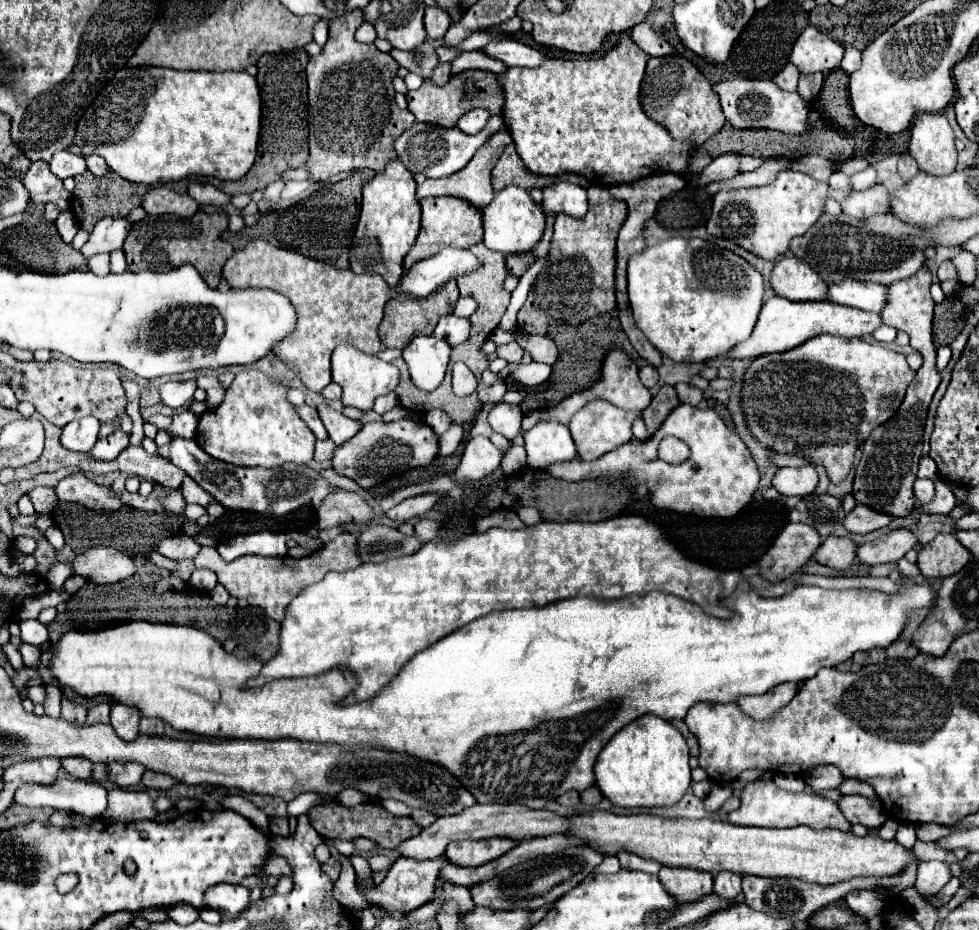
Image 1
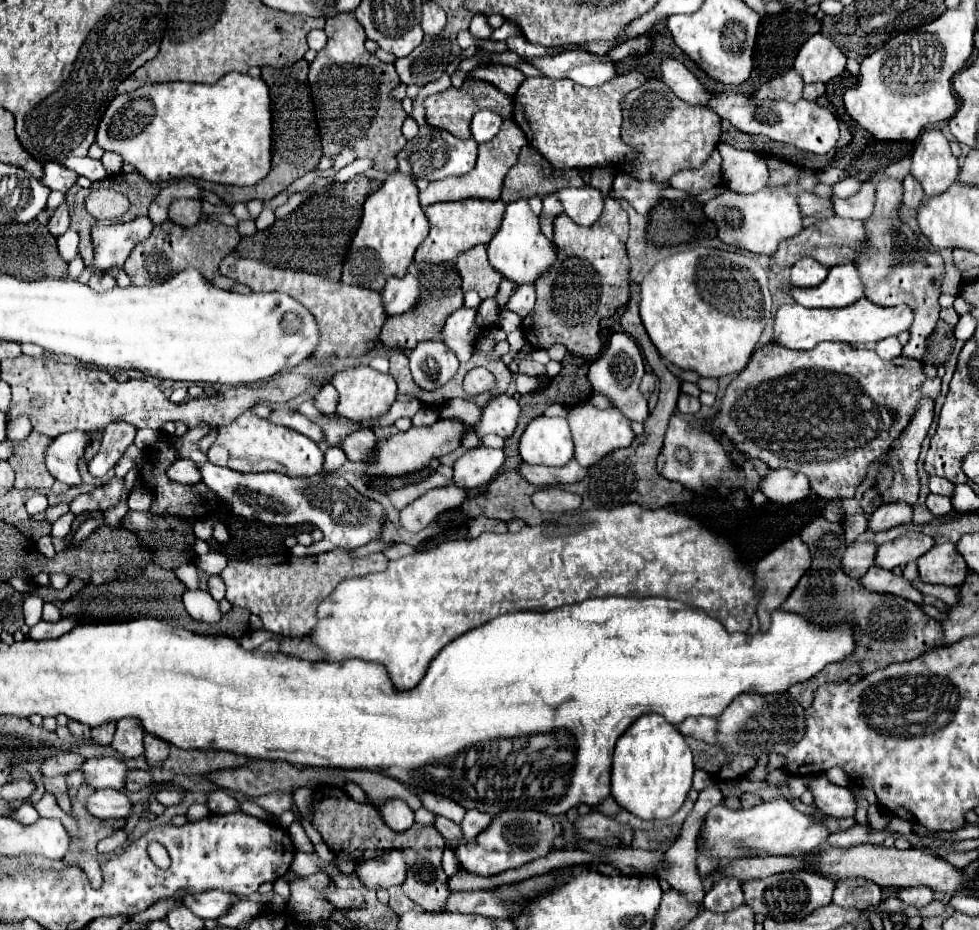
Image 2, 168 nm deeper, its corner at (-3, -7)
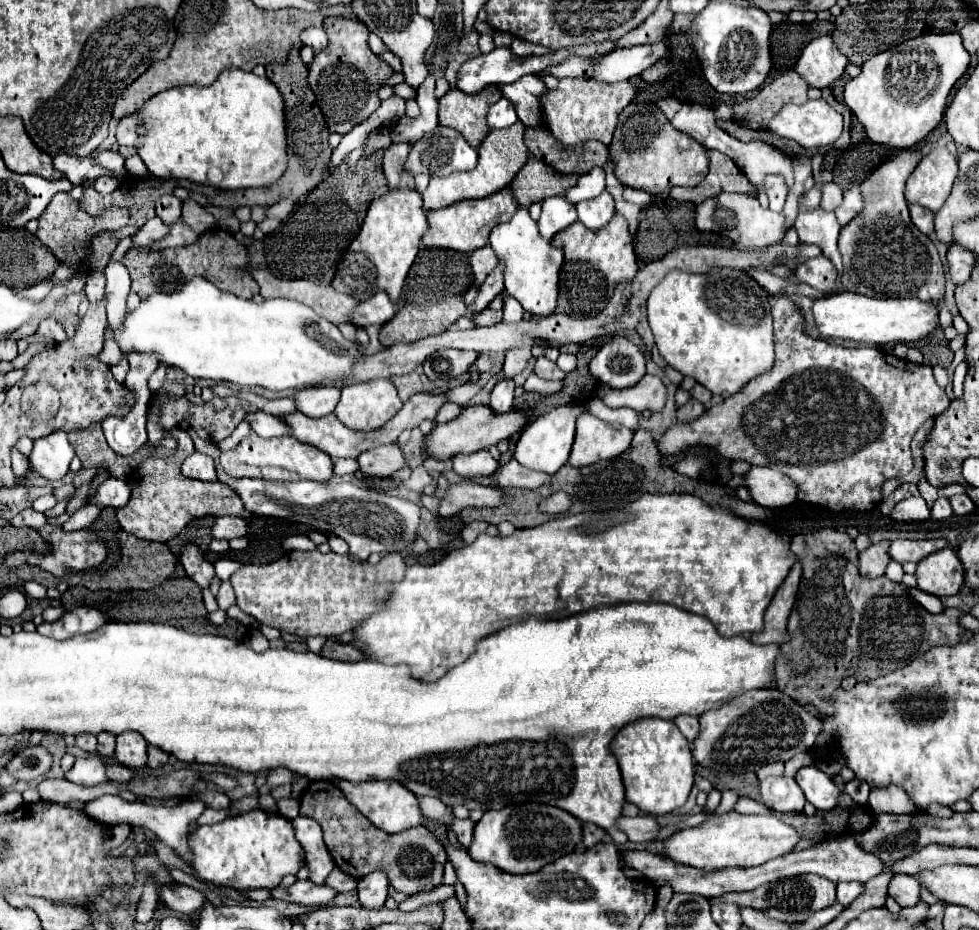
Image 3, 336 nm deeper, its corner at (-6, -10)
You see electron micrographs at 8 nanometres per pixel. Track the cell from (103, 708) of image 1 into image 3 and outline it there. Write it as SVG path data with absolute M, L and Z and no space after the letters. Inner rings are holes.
M102 732L98 734L98 754L104 758L114 756L114 744L116 744L116 736L110 732Z

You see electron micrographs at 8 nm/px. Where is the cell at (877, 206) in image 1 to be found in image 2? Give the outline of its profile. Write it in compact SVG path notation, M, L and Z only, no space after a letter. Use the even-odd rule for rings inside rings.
M871 181L861 183L861 189L847 199L833 199L833 211L843 219L865 221L871 217L873 205L875 205L875 187Z

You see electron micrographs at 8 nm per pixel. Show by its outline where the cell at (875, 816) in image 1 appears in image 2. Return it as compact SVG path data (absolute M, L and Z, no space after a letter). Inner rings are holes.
M825 773L803 777L807 789L813 793L815 805L821 813L831 817L853 817L855 815L855 797L847 787L839 787L827 779Z

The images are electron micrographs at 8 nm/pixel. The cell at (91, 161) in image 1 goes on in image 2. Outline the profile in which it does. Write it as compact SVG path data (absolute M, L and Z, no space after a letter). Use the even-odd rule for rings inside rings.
M105 151L105 155L103 155L103 165L105 165L105 169L107 169L107 173L111 175L111 173L119 173L121 171L121 165L123 165L123 159L117 155L117 153L113 153L113 151Z

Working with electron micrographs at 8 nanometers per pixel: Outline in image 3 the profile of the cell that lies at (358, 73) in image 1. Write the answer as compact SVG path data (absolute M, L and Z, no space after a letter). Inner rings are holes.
M326 18L324 30L330 42L326 50L314 56L308 82L318 98L328 130L344 136L356 124L366 122L368 116L382 104L378 98L378 90L382 88L382 82L394 74L394 70L368 48L368 28L362 22L346 18Z

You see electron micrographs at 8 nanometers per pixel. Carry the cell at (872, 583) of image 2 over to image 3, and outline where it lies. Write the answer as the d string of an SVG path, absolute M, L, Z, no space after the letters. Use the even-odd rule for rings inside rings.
M908 588L908 590L910 590L910 594L912 594L912 598L914 598L918 604L922 604L930 614L940 614L940 612L942 612L942 604L940 604L940 600L938 600L936 596L926 594L926 592L918 590L918 588Z

